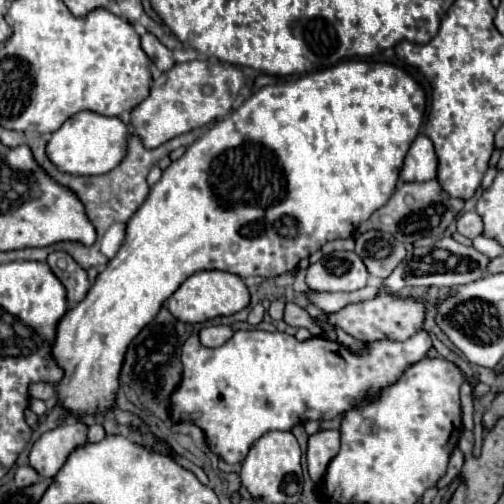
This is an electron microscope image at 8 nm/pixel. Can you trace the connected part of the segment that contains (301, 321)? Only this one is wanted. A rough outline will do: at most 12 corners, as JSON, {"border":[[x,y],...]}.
{"border":[[297,304],[285,306],[285,322],[303,326],[313,336],[321,334],[321,326]]}

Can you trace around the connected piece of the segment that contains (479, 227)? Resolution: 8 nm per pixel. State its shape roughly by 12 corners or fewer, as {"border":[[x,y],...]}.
{"border":[[477,212],[457,220],[457,232],[475,238],[483,232]]}

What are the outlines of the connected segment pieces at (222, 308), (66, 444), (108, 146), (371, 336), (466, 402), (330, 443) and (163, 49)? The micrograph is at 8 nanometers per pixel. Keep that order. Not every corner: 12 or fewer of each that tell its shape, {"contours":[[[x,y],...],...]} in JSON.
{"contours":[[[195,272],[167,300],[177,320],[197,324],[249,306],[237,274]],[[73,418],[45,432],[29,452],[31,468],[53,478],[87,442]],[[77,112],[47,142],[67,174],[107,174],[125,154],[127,124]],[[381,294],[329,320],[357,340],[405,340],[425,304]],[[461,384],[465,430],[473,430],[471,386]],[[339,430],[309,436],[307,468],[321,484],[341,448]],[[151,32],[141,48],[161,72],[173,68],[173,52]]]}

